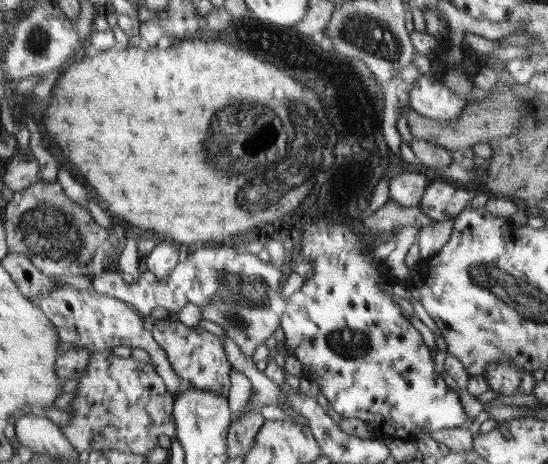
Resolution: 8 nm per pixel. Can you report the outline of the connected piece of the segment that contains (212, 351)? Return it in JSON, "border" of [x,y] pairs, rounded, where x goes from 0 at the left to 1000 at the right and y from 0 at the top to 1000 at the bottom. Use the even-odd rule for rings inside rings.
{"border":[[[310,683],[307,690],[281,690],[276,713],[279,728],[303,759],[319,806],[338,828],[367,838],[370,845],[398,845],[416,856],[422,832],[420,802],[425,793],[407,750],[405,733],[396,722],[389,722],[365,703],[359,707],[341,703],[321,683]]]}

